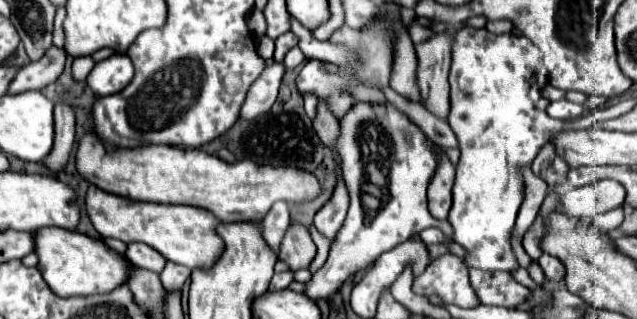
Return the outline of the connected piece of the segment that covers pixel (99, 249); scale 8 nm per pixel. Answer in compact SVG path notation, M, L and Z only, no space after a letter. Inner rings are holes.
M41 228L33 232L35 254L39 258L39 272L49 288L59 296L85 296L85 294L107 294L113 288L125 284L129 272L129 260L107 244L97 242L77 230L65 228Z

